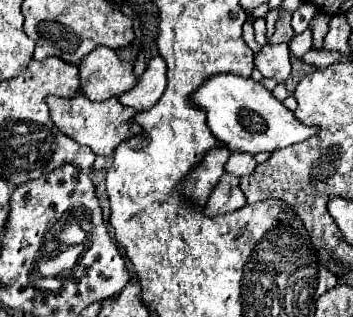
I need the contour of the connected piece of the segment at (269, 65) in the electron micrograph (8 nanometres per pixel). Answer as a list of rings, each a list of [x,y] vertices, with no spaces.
[[[279,43],[279,45],[265,45],[257,55],[255,55],[255,65],[263,73],[263,77],[273,77],[279,83],[285,83],[291,75],[291,55],[289,55],[289,45]]]

